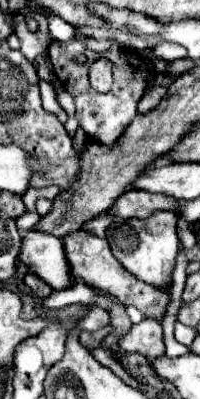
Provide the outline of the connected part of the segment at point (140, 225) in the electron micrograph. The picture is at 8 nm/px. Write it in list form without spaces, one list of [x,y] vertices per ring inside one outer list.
[[[153,211],[145,219],[127,219],[113,223],[107,229],[107,241],[117,257],[117,261],[133,273],[137,279],[157,285],[159,289],[169,289],[171,273],[175,269],[175,259],[179,251],[179,239],[177,239],[177,221],[179,215],[171,211]]]

